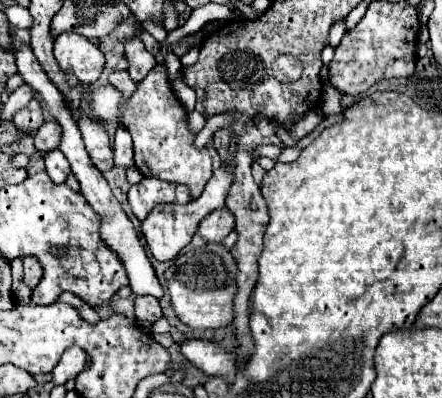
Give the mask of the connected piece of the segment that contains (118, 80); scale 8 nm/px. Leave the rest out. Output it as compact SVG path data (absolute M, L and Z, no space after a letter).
M111 71L109 83L115 85L125 97L131 97L135 93L135 89L137 89L137 81L131 79L129 71Z

